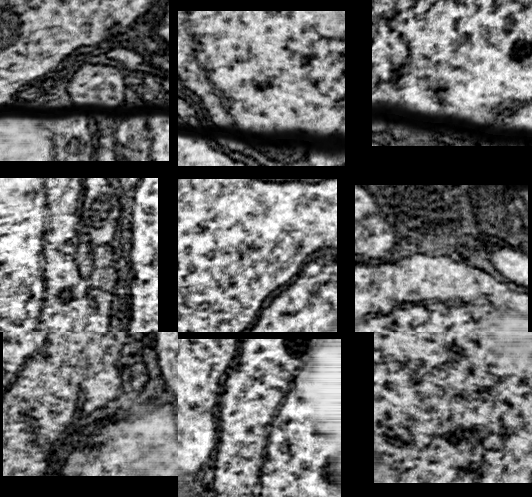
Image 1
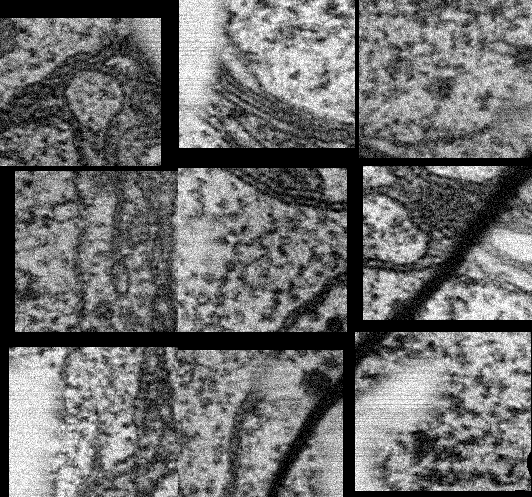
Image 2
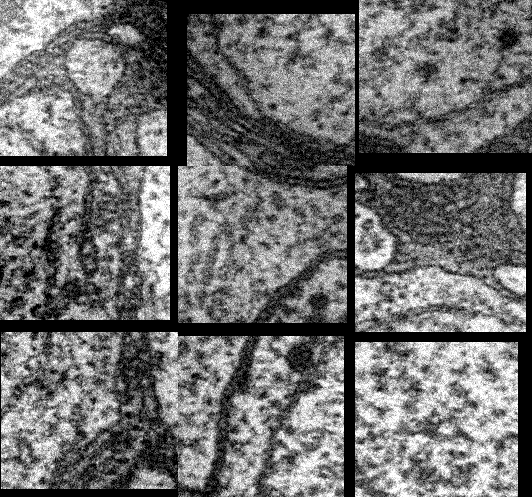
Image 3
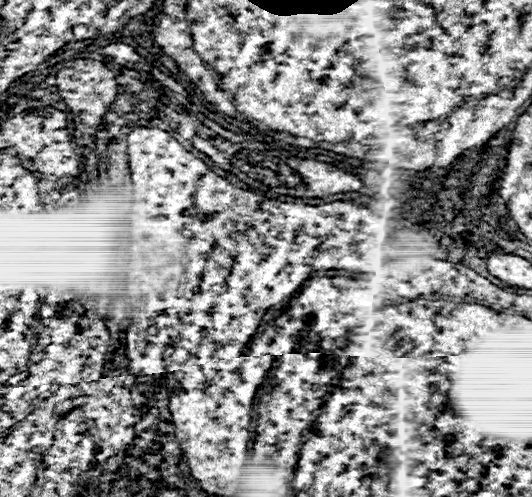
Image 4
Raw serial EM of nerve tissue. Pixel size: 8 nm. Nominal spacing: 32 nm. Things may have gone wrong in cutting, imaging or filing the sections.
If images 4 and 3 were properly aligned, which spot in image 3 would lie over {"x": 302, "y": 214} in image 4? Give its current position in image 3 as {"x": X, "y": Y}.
{"x": 311, "y": 196}

